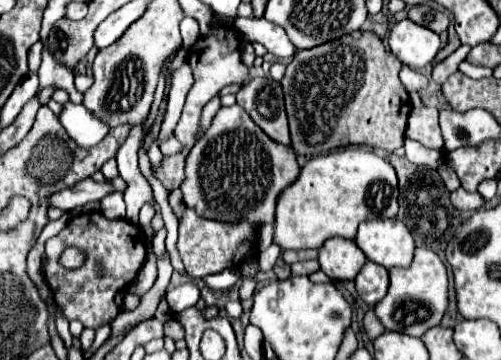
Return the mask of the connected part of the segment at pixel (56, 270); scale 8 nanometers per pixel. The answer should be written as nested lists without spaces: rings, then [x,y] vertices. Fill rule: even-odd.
[[[79,213],[59,235],[47,239],[45,255],[45,279],[63,315],[69,321],[77,319],[85,327],[95,329],[107,323],[107,315],[117,315],[114,296],[137,277],[147,257],[147,245],[141,229],[89,229],[89,213]],[[67,247],[77,247],[85,253],[85,263],[79,269],[67,269],[61,265],[61,253]],[[97,265],[103,267],[103,273],[97,271]]]

